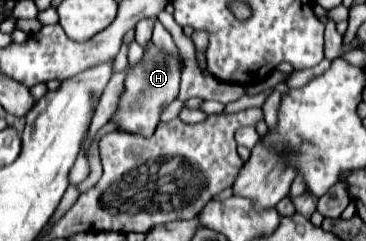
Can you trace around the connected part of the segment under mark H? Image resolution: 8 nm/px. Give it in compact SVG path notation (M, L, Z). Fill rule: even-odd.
M149 45L149 51L145 53L143 61L125 79L125 93L121 97L119 111L113 115L113 121L119 123L119 129L149 137L159 125L161 109L167 107L177 97L179 77L181 77L179 61L175 57L167 57L159 53L153 45Z

